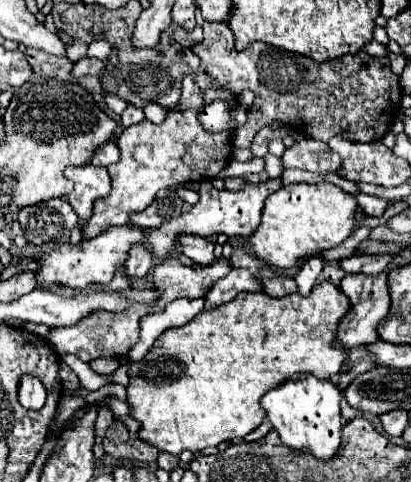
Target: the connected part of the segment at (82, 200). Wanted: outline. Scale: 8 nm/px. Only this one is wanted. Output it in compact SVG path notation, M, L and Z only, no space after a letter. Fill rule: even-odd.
M93 164L69 166L65 170L65 176L69 180L73 180L73 184L75 184L73 192L67 196L69 204L73 206L73 210L77 212L79 218L89 220L89 216L93 212L93 202L97 198L105 198L111 190L111 180L109 180L107 168L99 168Z

